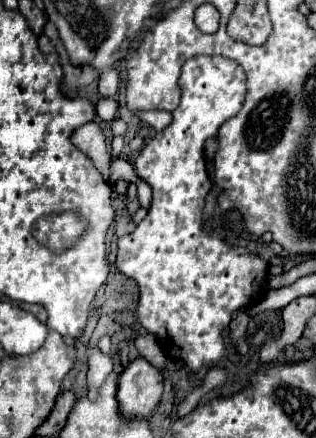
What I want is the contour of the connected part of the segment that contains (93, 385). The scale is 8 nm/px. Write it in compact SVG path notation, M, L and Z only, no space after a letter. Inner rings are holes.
M88 347L86 349L86 357L88 357L88 363L90 363L90 369L88 369L88 397L94 399L96 393L98 393L98 387L104 383L104 379L110 375L112 371L112 359L102 355L102 351L98 347Z

